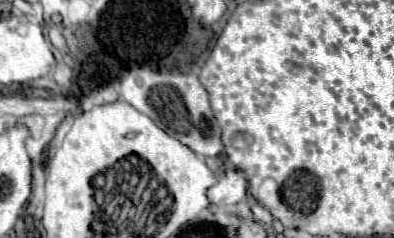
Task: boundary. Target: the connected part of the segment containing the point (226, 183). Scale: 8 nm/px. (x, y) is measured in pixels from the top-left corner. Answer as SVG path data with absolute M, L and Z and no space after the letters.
M225 170L219 182L207 192L211 204L229 206L245 200L247 196L247 178L237 170Z

